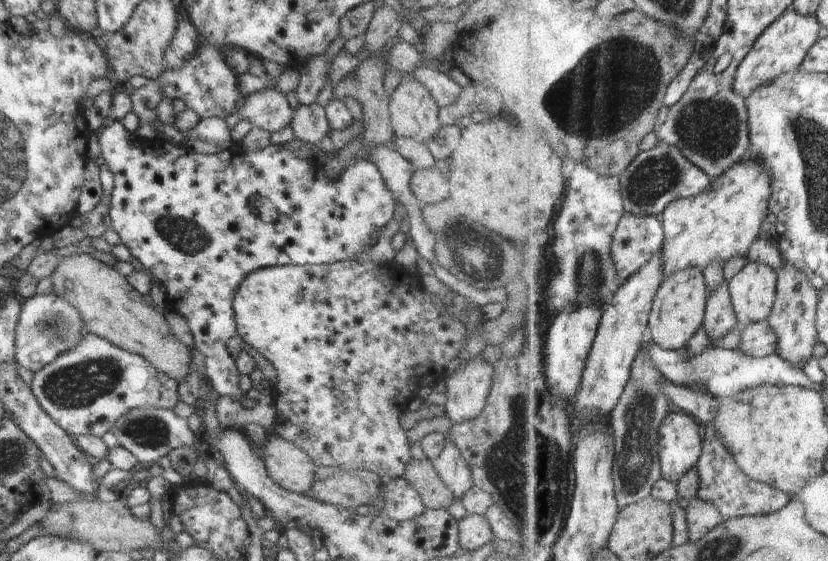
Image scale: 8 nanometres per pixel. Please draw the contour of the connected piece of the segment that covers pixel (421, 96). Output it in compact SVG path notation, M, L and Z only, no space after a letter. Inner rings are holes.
M418 79L400 83L391 94L391 101L389 102L394 136L413 138L424 147L428 139L441 128L441 122L437 115L439 107L432 95L429 95L428 89Z

